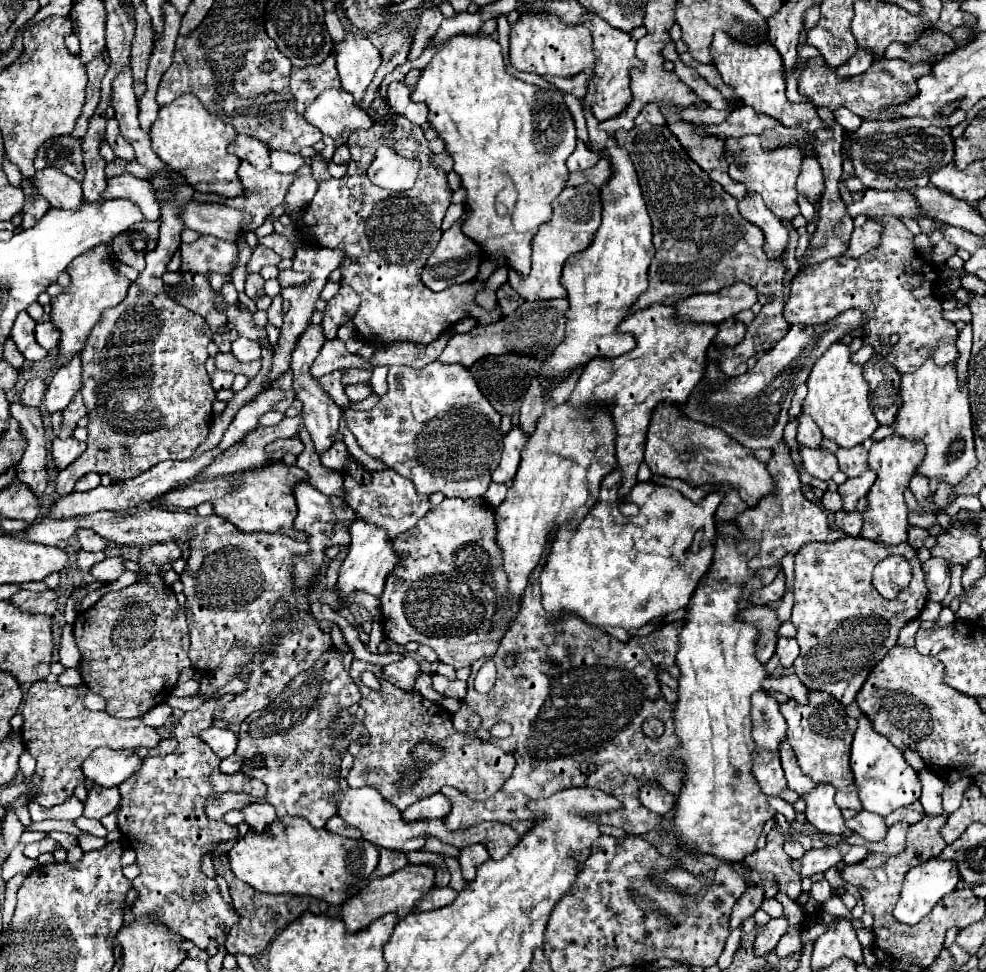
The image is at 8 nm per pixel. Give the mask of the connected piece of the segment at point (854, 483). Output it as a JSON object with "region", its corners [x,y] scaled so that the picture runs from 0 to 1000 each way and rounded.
{"region":[[[878,484],[876,488],[872,488],[868,492],[860,492],[854,500],[850,500],[850,508],[854,510],[858,527],[866,527],[868,525],[870,514],[880,508],[880,504],[886,498],[886,494],[888,494],[888,488],[884,484]]]}

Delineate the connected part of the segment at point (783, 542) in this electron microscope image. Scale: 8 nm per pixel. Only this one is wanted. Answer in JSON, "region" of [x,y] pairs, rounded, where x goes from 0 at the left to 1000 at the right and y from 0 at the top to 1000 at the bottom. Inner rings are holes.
{"region":[[[795,453],[783,463],[783,471],[779,475],[779,486],[787,496],[787,508],[777,510],[767,523],[759,523],[744,535],[744,539],[751,543],[751,547],[755,547],[755,551],[759,551],[759,560],[763,560],[763,556],[767,556],[767,560],[771,560],[767,572],[759,578],[759,582],[763,586],[783,584],[783,582],[791,580],[797,570],[807,570],[819,558],[846,558],[856,551],[852,545],[842,543],[838,525],[830,523],[830,519],[819,516],[815,512],[815,508],[811,504],[809,486],[801,471],[801,461]]]}

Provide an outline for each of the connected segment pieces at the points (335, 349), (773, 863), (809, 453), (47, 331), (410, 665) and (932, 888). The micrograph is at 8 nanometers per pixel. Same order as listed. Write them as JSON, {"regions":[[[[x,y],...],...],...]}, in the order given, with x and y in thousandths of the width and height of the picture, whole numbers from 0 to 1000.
{"regions":[[[[343,348],[331,350],[318,377],[316,377],[316,387],[325,389],[329,385],[335,385],[339,381],[349,381],[349,379],[377,381],[377,377],[373,374],[373,368],[365,368],[361,364],[355,364],[347,350],[343,350]]],[[[783,854],[777,862],[777,870],[773,874],[759,879],[755,883],[755,889],[767,897],[783,899],[788,907],[791,907],[790,916],[795,916],[798,922],[808,927],[813,919],[813,906],[810,900],[805,899],[804,894],[801,893],[803,883],[797,881],[793,870],[795,870],[795,860],[789,854]]],[[[811,459],[811,467],[813,467],[815,481],[826,492],[842,494],[850,486],[850,473],[848,473],[848,469],[842,467],[840,463],[836,463],[836,461],[824,463],[824,461],[817,461],[817,459]]],[[[43,329],[37,335],[37,350],[43,358],[55,360],[59,356],[59,350],[61,350],[61,340],[57,335],[53,335],[51,329]]],[[[418,675],[408,677],[406,681],[400,681],[396,685],[389,685],[389,698],[398,704],[402,704],[408,710],[416,710],[422,712],[420,702],[426,695],[426,685]]],[[[945,883],[929,893],[923,893],[915,907],[915,918],[907,934],[907,944],[915,951],[931,951],[949,932],[951,926],[955,926],[959,920],[963,920],[970,914],[972,907],[974,899],[970,897],[970,889],[966,889],[966,885]]]]}

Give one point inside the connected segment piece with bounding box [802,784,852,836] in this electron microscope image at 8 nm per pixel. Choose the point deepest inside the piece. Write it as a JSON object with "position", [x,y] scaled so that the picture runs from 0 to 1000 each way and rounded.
{"position":[833,834]}

